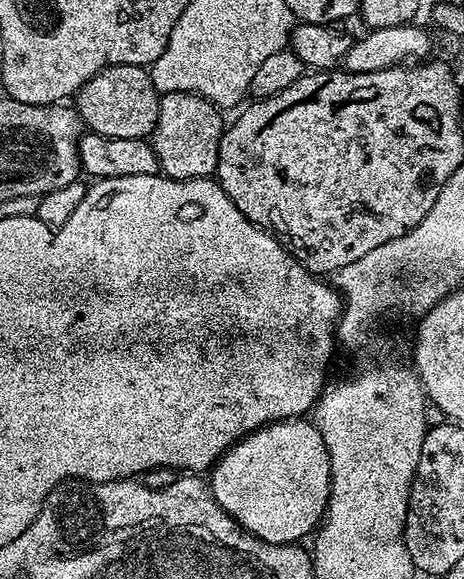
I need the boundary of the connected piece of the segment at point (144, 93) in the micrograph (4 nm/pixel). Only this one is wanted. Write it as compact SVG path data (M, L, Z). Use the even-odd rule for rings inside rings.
M111 65L98 75L91 77L76 93L74 98L74 108L80 115L81 122L91 132L103 137L113 137L114 139L138 139L147 138L154 131L158 123L158 111L160 110L161 94L157 93L152 82L151 72L142 65Z

